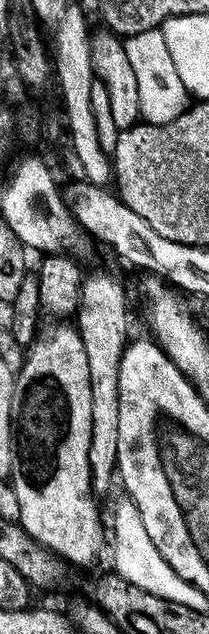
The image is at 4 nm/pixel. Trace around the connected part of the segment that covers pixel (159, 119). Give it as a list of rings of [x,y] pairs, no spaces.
[[[163,30],[127,36],[124,39],[124,48],[126,61],[130,61],[130,66],[134,69],[134,78],[138,80],[138,105],[143,122],[166,125],[166,121],[174,121],[174,117],[188,110],[190,96],[186,85],[182,85],[182,77],[178,77],[178,69],[170,57]]]

